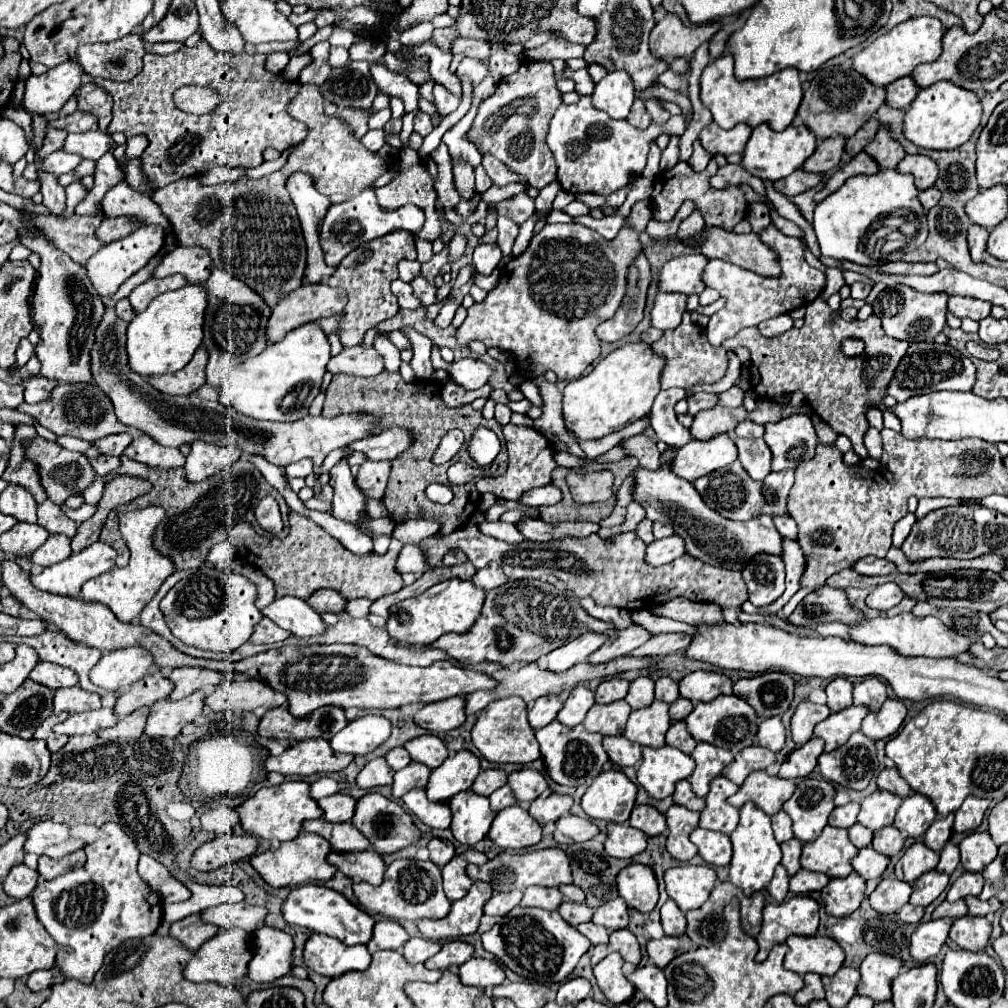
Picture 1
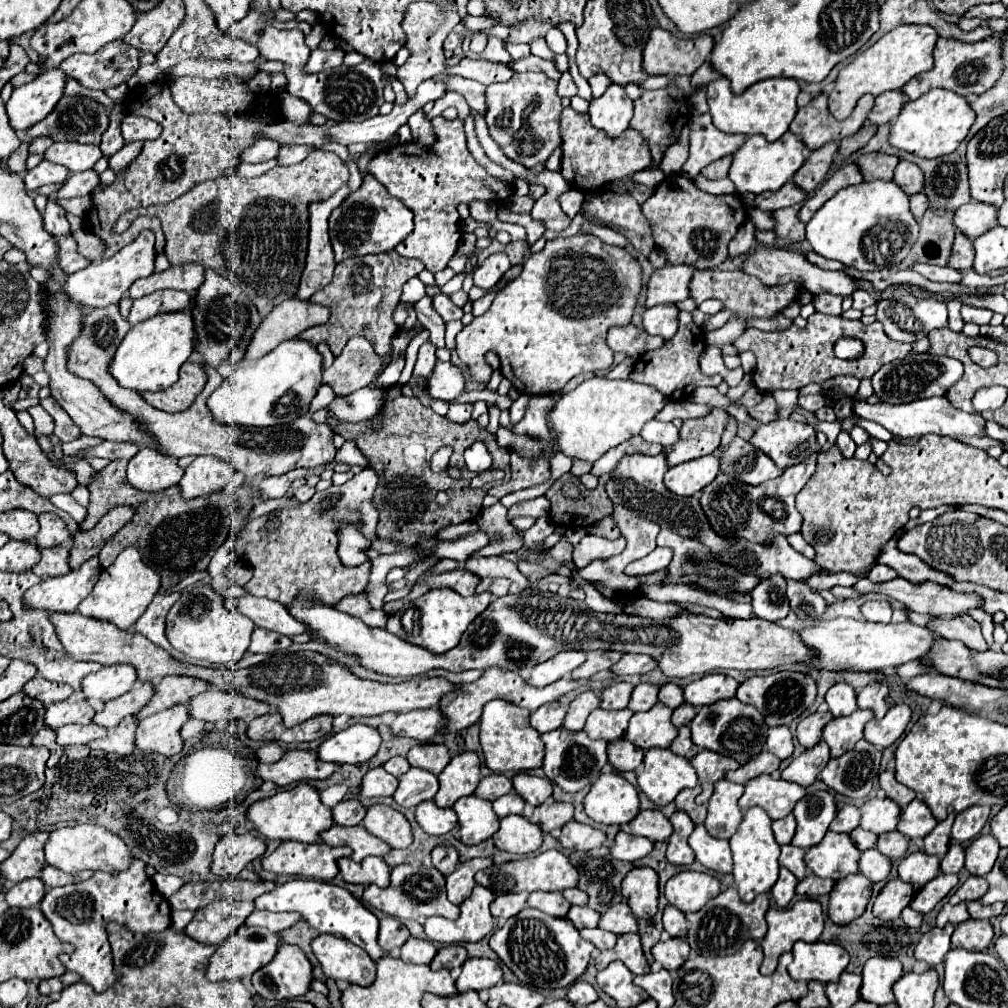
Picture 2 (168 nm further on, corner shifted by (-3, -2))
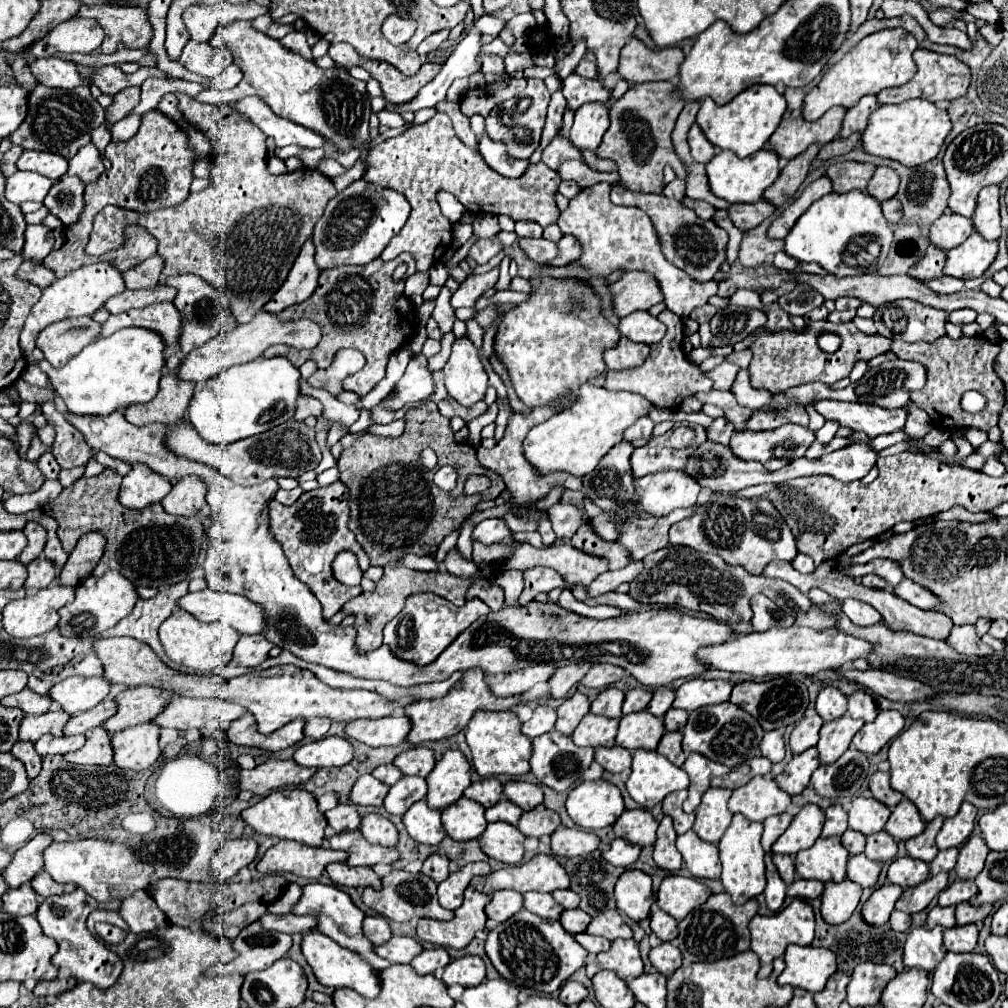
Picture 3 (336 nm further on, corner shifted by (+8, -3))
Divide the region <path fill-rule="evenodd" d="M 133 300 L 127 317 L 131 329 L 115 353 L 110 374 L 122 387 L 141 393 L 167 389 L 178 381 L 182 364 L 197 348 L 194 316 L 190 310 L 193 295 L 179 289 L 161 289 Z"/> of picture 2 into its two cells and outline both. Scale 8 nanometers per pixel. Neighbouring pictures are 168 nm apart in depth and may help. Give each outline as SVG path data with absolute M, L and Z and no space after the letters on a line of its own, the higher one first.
M161 289L133 300L134 304L127 317L131 326L160 313L189 310L193 295L179 289Z
M191 310L160 313L140 321L126 333L110 365L110 374L122 387L141 393L159 391L174 385L182 364L197 348L197 334Z

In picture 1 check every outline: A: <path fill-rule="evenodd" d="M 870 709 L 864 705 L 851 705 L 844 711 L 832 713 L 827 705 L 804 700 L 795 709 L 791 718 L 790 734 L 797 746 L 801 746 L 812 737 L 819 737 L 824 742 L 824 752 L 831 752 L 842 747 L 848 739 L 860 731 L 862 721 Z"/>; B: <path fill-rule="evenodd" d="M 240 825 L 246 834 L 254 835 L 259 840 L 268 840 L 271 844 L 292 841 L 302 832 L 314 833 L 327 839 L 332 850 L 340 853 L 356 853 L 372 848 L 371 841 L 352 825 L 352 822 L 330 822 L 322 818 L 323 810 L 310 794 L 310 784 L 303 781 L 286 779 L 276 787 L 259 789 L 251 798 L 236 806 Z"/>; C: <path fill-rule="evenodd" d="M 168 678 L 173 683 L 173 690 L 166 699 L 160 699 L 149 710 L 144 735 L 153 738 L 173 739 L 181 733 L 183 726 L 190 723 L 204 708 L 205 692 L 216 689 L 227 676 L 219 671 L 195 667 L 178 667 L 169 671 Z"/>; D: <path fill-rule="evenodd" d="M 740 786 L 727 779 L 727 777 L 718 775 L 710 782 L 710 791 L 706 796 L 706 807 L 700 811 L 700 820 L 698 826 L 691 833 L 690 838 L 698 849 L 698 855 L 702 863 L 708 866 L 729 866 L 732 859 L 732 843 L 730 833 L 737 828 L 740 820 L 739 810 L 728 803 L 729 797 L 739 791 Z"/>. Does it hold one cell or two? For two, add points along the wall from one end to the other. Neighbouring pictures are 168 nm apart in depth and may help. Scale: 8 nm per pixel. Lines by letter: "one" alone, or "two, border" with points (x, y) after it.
A: two, border (832, 714), (829, 714), (814, 727), (814, 735)
B: two, border (321, 818), (305, 820), (301, 825), (302, 831)
C: two, border (205, 691), (196, 690), (177, 700), (166, 698)
D: two, border (698, 826), (708, 830), (723, 832), (729, 836)

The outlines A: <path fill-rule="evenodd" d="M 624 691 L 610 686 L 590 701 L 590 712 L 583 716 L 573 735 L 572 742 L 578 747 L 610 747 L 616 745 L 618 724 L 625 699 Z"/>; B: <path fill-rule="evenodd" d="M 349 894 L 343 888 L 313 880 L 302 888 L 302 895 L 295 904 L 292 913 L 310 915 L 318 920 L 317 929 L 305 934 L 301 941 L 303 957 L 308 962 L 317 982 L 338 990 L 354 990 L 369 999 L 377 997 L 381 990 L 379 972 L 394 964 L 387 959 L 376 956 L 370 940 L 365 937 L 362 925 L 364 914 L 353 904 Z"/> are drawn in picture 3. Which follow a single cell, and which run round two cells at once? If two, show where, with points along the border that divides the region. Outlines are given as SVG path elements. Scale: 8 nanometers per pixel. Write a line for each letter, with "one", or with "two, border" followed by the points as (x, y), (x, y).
A: two, border (590, 712), (605, 716), (619, 719)
B: two, border (315, 929), (318, 929), (341, 945), (360, 953), (379, 971)

